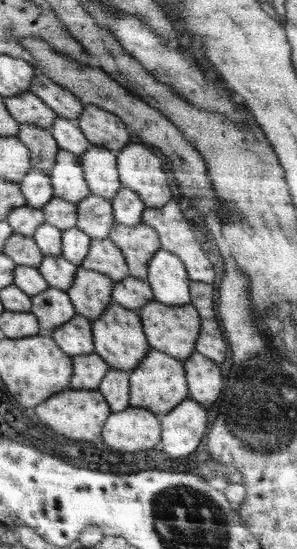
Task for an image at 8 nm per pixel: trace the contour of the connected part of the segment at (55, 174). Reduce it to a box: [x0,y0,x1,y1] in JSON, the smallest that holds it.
[49,149,90,204]

